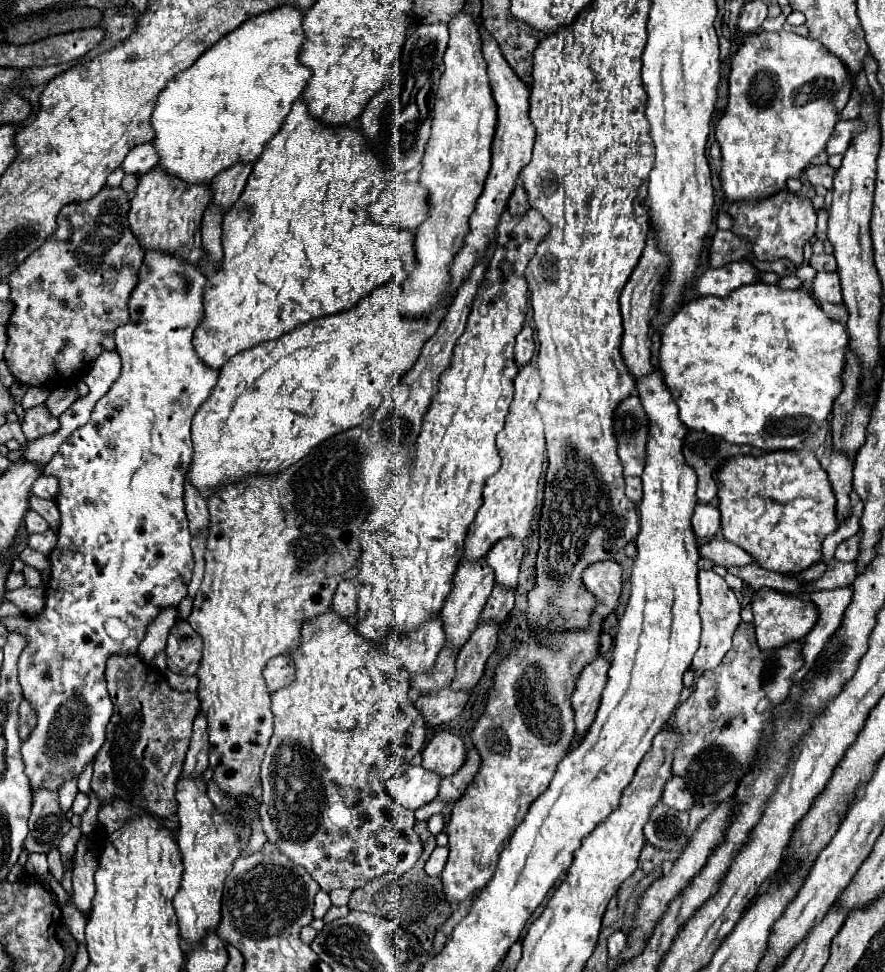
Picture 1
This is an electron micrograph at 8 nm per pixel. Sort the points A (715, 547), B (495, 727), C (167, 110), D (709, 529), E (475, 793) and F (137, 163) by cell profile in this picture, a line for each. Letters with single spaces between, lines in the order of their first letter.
A
B E
C
D
F

